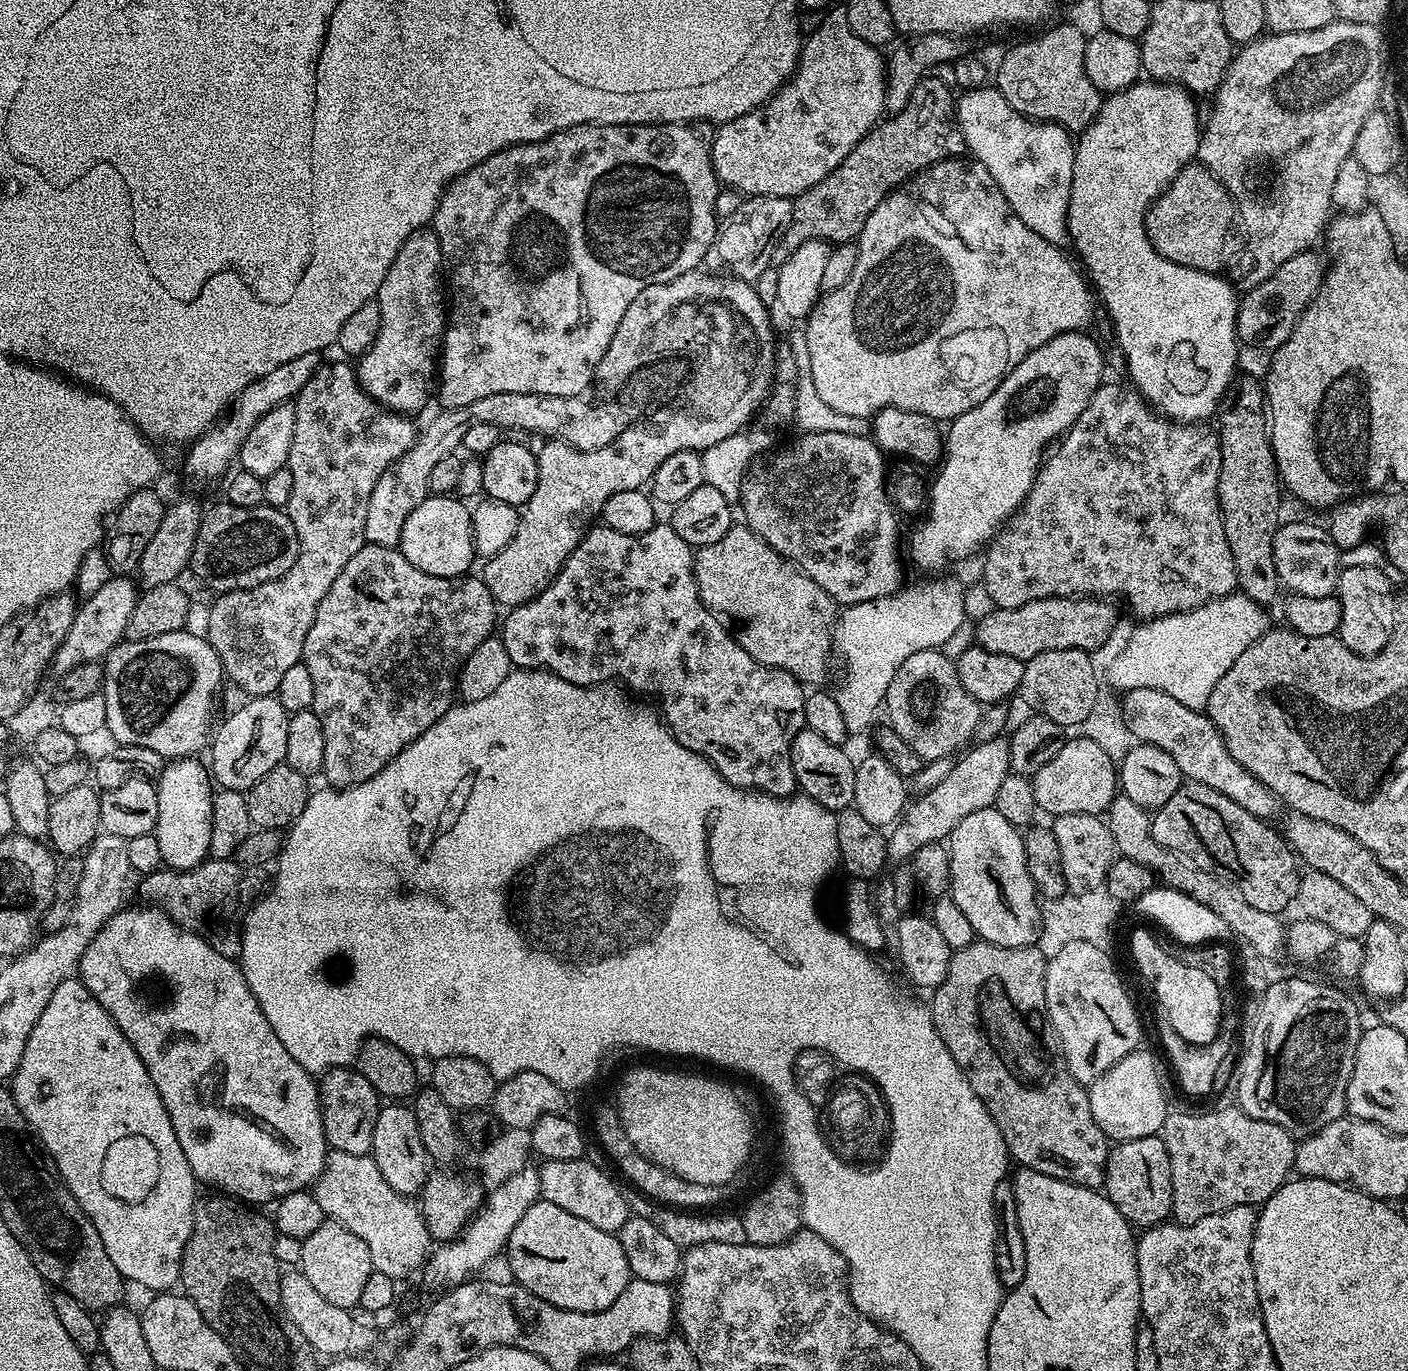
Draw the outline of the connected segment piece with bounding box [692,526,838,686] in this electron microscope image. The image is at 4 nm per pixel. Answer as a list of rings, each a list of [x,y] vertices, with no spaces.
[[[733,526],[730,530],[726,530],[726,534],[722,534],[722,538],[718,538],[718,542],[710,542],[706,546],[695,549],[692,565],[694,566],[694,578],[698,586],[698,594],[702,598],[702,602],[710,611],[715,612],[725,621],[737,620],[734,635],[742,646],[742,650],[746,650],[746,654],[750,654],[750,658],[754,658],[771,668],[786,670],[795,680],[799,680],[805,686],[823,685],[820,683],[828,676],[828,659],[833,659],[834,656],[832,629],[838,615],[838,605],[836,601],[830,598],[830,594],[826,594],[826,590],[822,590],[822,586],[818,586],[818,582],[814,582],[814,578],[810,578],[801,568],[797,568],[791,560],[787,560],[782,554],[778,554],[778,550],[770,547],[761,536],[754,534],[752,529],[747,526],[741,526],[741,528],[740,526]]]

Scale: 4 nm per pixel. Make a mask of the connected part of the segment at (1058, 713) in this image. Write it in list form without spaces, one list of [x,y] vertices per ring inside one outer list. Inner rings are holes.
[[[1073,648],[1046,650],[1024,661],[1024,673],[1018,696],[1019,699],[1024,699],[1029,713],[1050,718],[1050,722],[1065,728],[1070,723],[1080,723],[1086,718],[1094,707],[1101,685],[1101,681],[1094,674],[1089,653]]]

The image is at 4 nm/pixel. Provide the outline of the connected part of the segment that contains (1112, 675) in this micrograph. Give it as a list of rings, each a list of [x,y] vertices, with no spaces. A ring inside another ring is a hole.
[[[1237,590],[1230,596],[1219,596],[1193,612],[1175,612],[1157,620],[1143,621],[1133,630],[1126,650],[1114,658],[1107,681],[1121,693],[1139,688],[1162,690],[1182,702],[1182,706],[1200,710],[1205,707],[1218,680],[1246,646],[1254,646],[1269,631],[1268,616],[1258,602]]]

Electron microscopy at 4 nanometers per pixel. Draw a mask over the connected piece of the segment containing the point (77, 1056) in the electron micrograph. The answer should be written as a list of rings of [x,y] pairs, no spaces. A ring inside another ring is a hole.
[[[78,978],[63,980],[58,986],[58,990],[54,990],[54,994],[51,995],[50,1002],[47,1003],[45,1010],[42,1011],[41,1017],[34,1022],[33,1030],[30,1031],[29,1040],[26,1042],[25,1049],[22,1053],[21,1062],[17,1066],[14,1075],[11,1077],[10,1087],[12,1089],[12,1097],[18,1102],[18,1106],[26,1118],[26,1122],[32,1127],[32,1131],[36,1134],[36,1139],[40,1141],[44,1151],[48,1153],[52,1163],[55,1164],[56,1171],[60,1179],[63,1180],[64,1185],[70,1190],[70,1194],[74,1194],[78,1206],[82,1206],[86,1218],[90,1218],[94,1230],[98,1230],[98,1238],[102,1238],[102,1246],[106,1246],[106,1254],[110,1254],[110,1262],[114,1262],[114,1266],[118,1266],[118,1270],[125,1281],[132,1283],[133,1280],[136,1284],[145,1284],[146,1287],[153,1288],[151,1291],[156,1294],[165,1290],[175,1289],[180,1278],[180,1260],[184,1257],[184,1247],[192,1233],[192,1215],[195,1214],[198,1203],[198,1195],[196,1196],[198,1181],[190,1170],[190,1162],[186,1162],[186,1154],[182,1154],[182,1146],[178,1146],[178,1134],[174,1134],[174,1126],[170,1122],[170,1114],[166,1110],[166,1106],[162,1102],[162,1098],[158,1094],[158,1090],[154,1086],[154,1082],[150,1078],[150,1074],[142,1062],[142,1058],[138,1058],[138,1054],[134,1050],[134,1046],[126,1038],[126,1034],[122,1034],[122,1030],[118,1030],[114,1018],[110,1018],[110,1014],[107,1010],[96,1001],[94,994],[90,994],[90,990],[86,990],[86,986]]]

